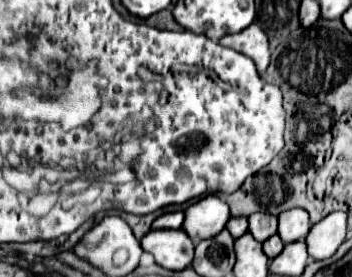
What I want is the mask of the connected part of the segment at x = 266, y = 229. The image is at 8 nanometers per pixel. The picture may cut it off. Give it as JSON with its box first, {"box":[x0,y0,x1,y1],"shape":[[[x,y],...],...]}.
{"box":[249,212,277,242],"shape":[[[255,212],[249,216],[249,232],[253,234],[255,240],[265,242],[273,234],[277,234],[277,216],[265,214],[265,212]]]}

